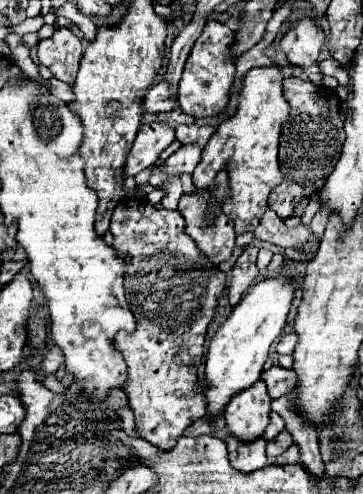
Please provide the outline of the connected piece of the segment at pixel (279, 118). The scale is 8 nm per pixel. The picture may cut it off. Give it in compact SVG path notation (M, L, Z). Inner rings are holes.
M279 64L257 66L251 68L243 80L243 88L239 92L239 104L235 114L219 124L217 132L209 138L203 148L203 158L193 172L193 184L199 190L207 190L213 184L215 174L227 166L231 194L227 202L223 202L223 214L227 214L235 222L235 232L253 232L259 224L263 212L267 210L267 198L275 186L281 182L279 168L279 134L281 126L289 118L289 106L283 98L283 74Z

